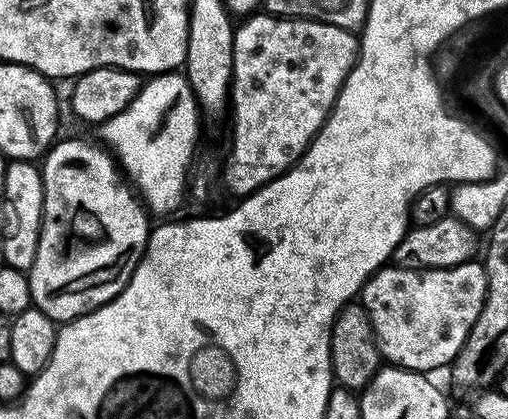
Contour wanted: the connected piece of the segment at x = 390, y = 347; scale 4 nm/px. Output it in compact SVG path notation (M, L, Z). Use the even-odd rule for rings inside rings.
M473 259L445 269L412 267L385 264L376 270L362 290L362 304L368 312L368 323L372 327L377 350L389 366L411 369L414 373L431 374L431 369L451 366L452 360L462 351L486 299L489 273L479 260Z

